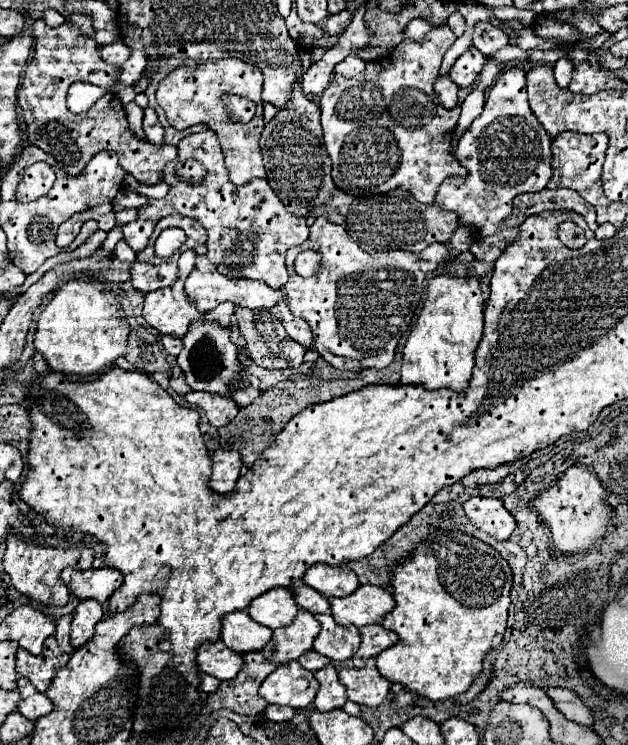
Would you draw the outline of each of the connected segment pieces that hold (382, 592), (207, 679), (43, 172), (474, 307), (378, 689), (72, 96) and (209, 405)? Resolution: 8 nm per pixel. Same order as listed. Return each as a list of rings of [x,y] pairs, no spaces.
[[[360,585],[352,595],[342,597],[342,599],[330,599],[330,613],[334,617],[334,621],[338,625],[356,625],[356,627],[364,627],[368,623],[380,623],[380,619],[384,619],[388,613],[392,613],[396,607],[394,597],[390,591],[376,587],[376,585]]]
[[[202,673],[202,683],[200,683],[200,689],[202,691],[206,691],[206,693],[216,693],[218,691],[218,687],[220,687],[220,679],[216,679],[216,677],[212,677],[212,675],[206,675],[206,673]]]
[[[38,161],[25,170],[22,180],[20,181],[16,199],[18,201],[34,201],[42,195],[46,195],[52,189],[56,175],[50,165]]]
[[[440,275],[430,279],[428,297],[416,327],[404,345],[402,385],[422,385],[424,389],[452,389],[462,393],[474,369],[474,353],[482,339],[484,297],[474,277],[458,279]]]
[[[368,659],[362,669],[340,669],[338,675],[348,691],[348,699],[358,705],[378,707],[390,691],[390,681],[378,673],[374,659]]]
[[[75,82],[68,90],[67,106],[76,114],[87,111],[104,91],[100,87],[86,82]]]
[[[188,391],[184,395],[184,399],[192,405],[200,407],[208,415],[210,425],[214,425],[214,427],[228,425],[238,413],[238,407],[236,407],[236,403],[232,403],[230,397],[222,397],[222,395],[214,395],[214,393],[200,393],[200,391]]]

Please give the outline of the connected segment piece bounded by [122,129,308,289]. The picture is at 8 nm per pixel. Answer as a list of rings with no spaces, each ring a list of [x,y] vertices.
[[[214,131],[194,133],[180,141],[178,147],[178,161],[196,159],[206,167],[204,183],[184,183],[176,179],[174,167],[176,163],[168,163],[164,169],[164,181],[172,187],[164,199],[150,201],[148,205],[138,209],[138,219],[124,225],[124,239],[128,245],[138,253],[146,247],[154,225],[170,215],[180,213],[184,217],[192,217],[204,225],[208,233],[208,261],[228,277],[246,277],[246,279],[260,279],[274,289],[282,289],[288,281],[286,271],[286,251],[294,245],[300,245],[308,237],[308,223],[304,217],[294,217],[286,211],[284,203],[276,197],[272,187],[266,179],[254,179],[244,187],[236,187],[230,183],[224,167],[224,155],[218,145],[218,137]]]

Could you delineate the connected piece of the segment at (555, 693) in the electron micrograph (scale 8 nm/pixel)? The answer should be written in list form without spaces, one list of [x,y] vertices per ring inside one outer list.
[[[548,689],[550,699],[556,703],[556,707],[574,723],[580,723],[584,727],[592,727],[594,723],[594,713],[588,709],[582,699],[568,689]]]

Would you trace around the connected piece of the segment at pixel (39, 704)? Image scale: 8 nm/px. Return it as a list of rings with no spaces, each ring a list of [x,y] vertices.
[[[20,677],[20,679],[18,679],[18,691],[20,691],[20,695],[22,695],[22,699],[20,699],[20,703],[18,703],[18,711],[20,711],[26,719],[36,721],[38,717],[48,715],[48,713],[52,711],[52,707],[54,707],[52,701],[50,701],[44,693],[36,691],[36,687],[32,687],[32,683],[30,683],[26,677]]]

